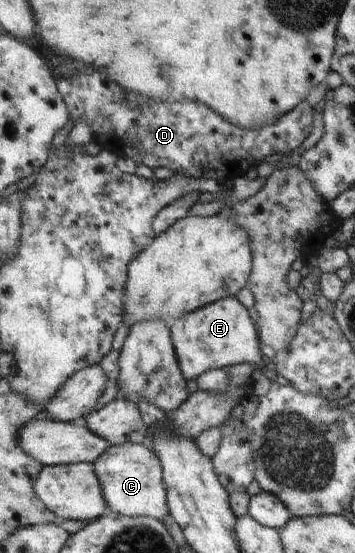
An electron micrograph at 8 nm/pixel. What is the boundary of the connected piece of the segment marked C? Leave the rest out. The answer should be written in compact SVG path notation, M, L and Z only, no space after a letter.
M146 444L112 445L94 464L110 511L129 517L154 517L162 522L171 516L161 459Z

